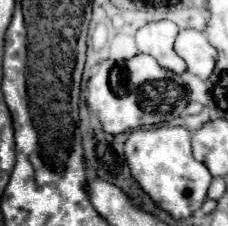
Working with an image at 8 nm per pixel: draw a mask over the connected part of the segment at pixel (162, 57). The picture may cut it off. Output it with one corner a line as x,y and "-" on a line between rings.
172,21
150,23
136,33
138,51
152,55
164,69
170,69
180,75
186,71
186,63
174,51
174,39
178,31
180,27

